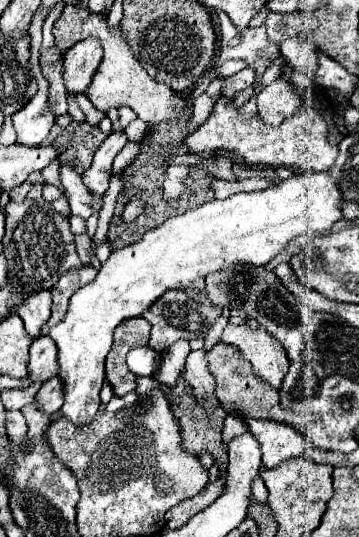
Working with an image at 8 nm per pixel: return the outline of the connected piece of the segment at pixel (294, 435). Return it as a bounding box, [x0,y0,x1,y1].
[237,413,307,469]

